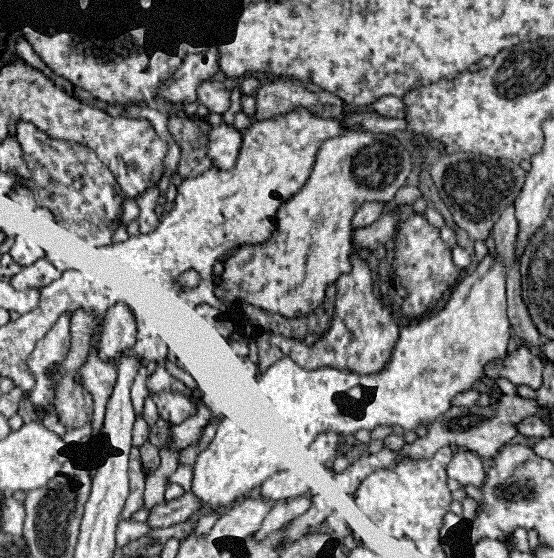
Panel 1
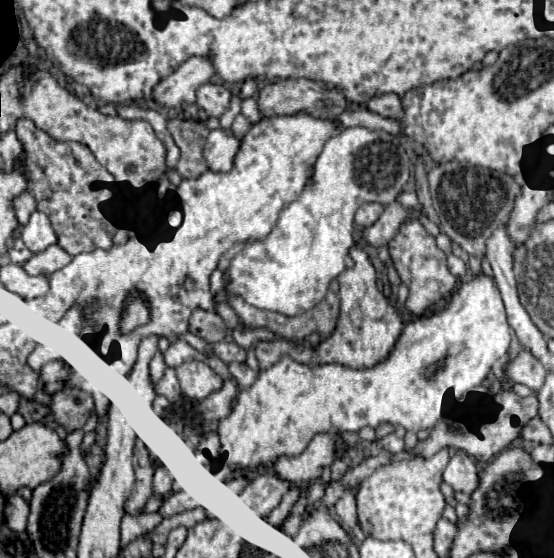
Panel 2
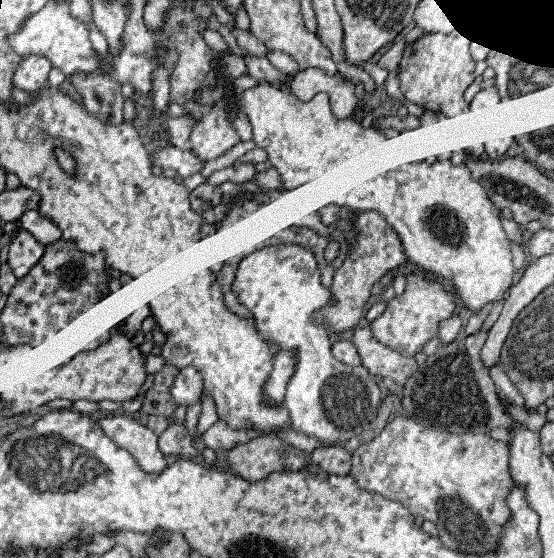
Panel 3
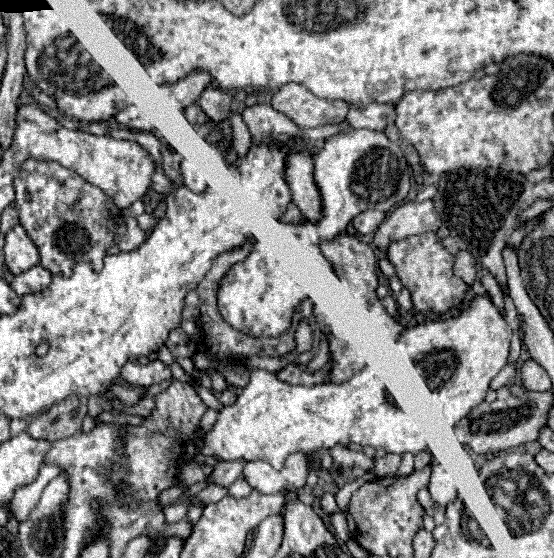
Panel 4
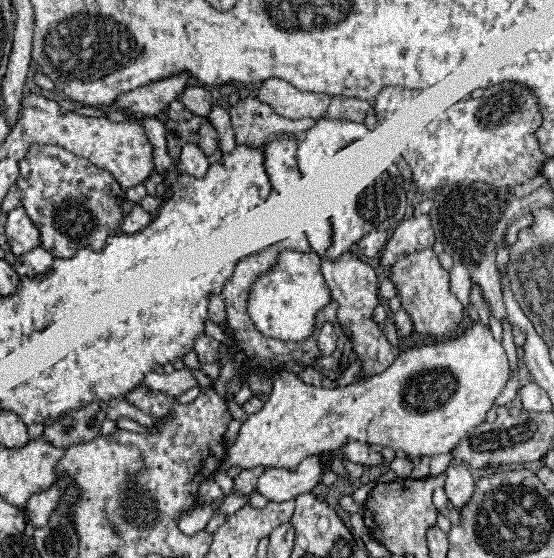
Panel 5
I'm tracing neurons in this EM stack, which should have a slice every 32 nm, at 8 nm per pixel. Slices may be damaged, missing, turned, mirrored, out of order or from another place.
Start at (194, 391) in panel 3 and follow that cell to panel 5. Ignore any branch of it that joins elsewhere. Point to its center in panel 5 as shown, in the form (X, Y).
(194, 162)

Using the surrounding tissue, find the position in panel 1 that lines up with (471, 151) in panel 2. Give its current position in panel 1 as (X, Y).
(476, 144)

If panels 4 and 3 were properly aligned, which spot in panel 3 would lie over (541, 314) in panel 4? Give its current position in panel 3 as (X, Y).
(535, 299)

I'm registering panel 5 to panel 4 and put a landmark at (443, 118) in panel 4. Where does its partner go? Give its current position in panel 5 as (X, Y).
(434, 137)

